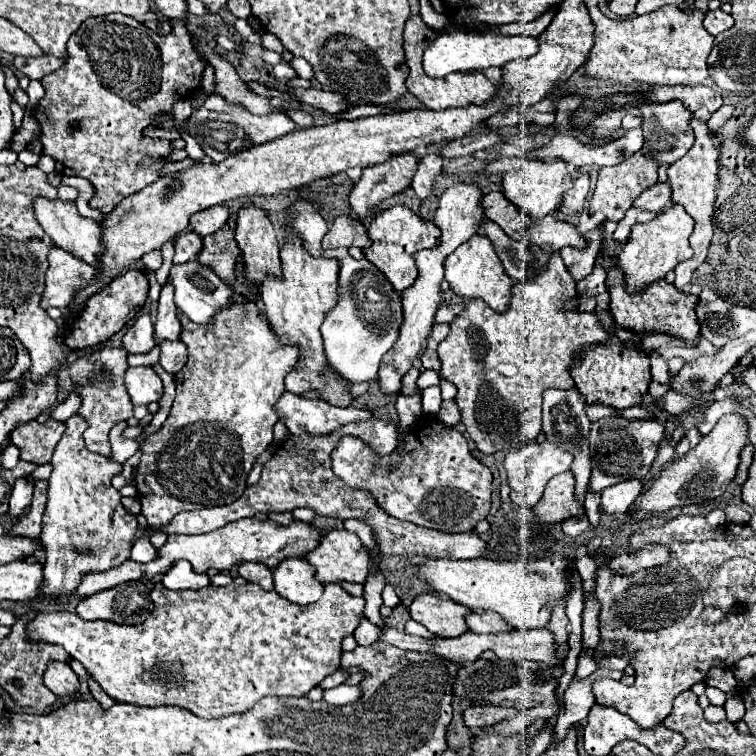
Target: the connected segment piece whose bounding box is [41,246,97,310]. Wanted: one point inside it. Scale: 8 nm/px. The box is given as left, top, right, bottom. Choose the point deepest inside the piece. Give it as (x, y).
(66, 274)

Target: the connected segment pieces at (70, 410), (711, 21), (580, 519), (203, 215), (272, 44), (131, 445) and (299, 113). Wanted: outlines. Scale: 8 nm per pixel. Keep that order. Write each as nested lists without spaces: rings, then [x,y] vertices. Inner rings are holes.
[[[69,394],[69,398],[67,398],[65,402],[61,402],[61,404],[57,404],[57,406],[49,412],[49,416],[51,416],[51,420],[65,422],[71,414],[75,414],[77,408],[79,408],[79,396],[77,396],[77,394]]]
[[[721,8],[709,10],[709,12],[705,14],[703,26],[705,26],[705,30],[707,30],[711,36],[717,36],[717,34],[721,34],[721,32],[725,32],[725,30],[729,30],[729,28],[733,26],[733,18],[731,18],[731,14],[723,12]]]
[[[587,514],[573,516],[573,518],[567,518],[567,520],[563,522],[563,532],[565,532],[567,536],[579,536],[579,534],[587,532],[589,528],[591,528],[591,524],[589,524]]]
[[[211,206],[203,212],[193,214],[191,220],[189,220],[189,226],[199,236],[209,236],[209,234],[217,232],[227,220],[229,220],[229,212],[227,212],[225,206]]]
[[[263,32],[263,34],[261,34],[261,46],[267,48],[267,50],[275,50],[275,52],[279,52],[283,60],[291,60],[291,58],[293,58],[293,54],[291,54],[291,52],[289,52],[289,50],[287,50],[275,36],[271,36],[269,32]]]
[[[119,422],[109,432],[109,442],[111,442],[111,456],[109,458],[113,462],[119,462],[119,464],[123,464],[125,460],[129,460],[137,452],[137,448],[139,448],[135,440],[127,440],[127,438],[121,436],[121,432],[123,432],[125,426],[127,426],[125,422]]]
[[[287,110],[287,114],[289,114],[289,118],[297,124],[297,126],[305,126],[305,128],[309,128],[311,124],[313,124],[313,118],[311,118],[311,114],[307,114],[305,110]]]

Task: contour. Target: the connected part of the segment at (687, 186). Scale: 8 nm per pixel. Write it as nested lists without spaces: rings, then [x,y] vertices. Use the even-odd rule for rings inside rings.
[[[697,118],[691,120],[691,126],[693,126],[693,132],[695,132],[695,144],[691,146],[691,150],[679,158],[677,162],[673,162],[667,170],[667,176],[669,176],[669,184],[671,184],[671,190],[673,190],[673,196],[671,200],[677,202],[677,204],[683,204],[685,210],[693,216],[695,220],[695,230],[689,238],[689,244],[693,248],[693,258],[681,262],[675,266],[675,286],[681,290],[683,284],[687,284],[691,280],[691,274],[693,270],[703,264],[705,256],[707,256],[707,250],[709,250],[709,242],[713,238],[713,202],[715,202],[715,188],[717,188],[717,170],[719,170],[719,164],[717,164],[717,156],[719,152],[715,150],[717,146],[717,140],[707,132],[707,124],[705,122],[699,122]]]

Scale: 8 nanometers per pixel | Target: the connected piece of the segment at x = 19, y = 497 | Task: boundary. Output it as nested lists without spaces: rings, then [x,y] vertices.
[[[21,478],[13,486],[13,494],[9,498],[9,516],[17,520],[31,504],[31,494],[33,494],[33,478]]]

